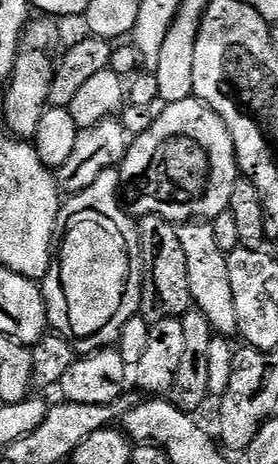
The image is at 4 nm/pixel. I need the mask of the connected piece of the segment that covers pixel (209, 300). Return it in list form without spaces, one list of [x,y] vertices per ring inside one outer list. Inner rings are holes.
[[[192,221],[184,224],[179,230],[179,237],[185,259],[187,259],[187,271],[190,287],[191,300],[199,312],[206,317],[211,326],[212,332],[221,334],[223,337],[231,337],[227,335],[235,335],[239,329],[239,322],[237,321],[237,305],[233,305],[233,291],[232,286],[229,284],[229,271],[227,263],[226,252],[220,249],[214,235],[212,224],[204,223],[201,221]]]

